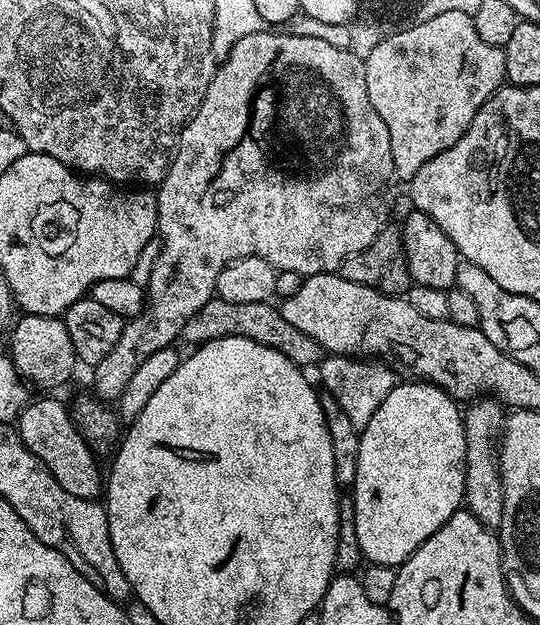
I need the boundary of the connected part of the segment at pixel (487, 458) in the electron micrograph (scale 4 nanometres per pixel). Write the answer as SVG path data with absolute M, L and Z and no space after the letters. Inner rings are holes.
M491 397L473 399L463 408L466 437L466 481L463 506L482 525L499 529L502 525L502 477L498 458L498 440L504 429L505 408L500 400ZM468 407L468 408L467 408Z

